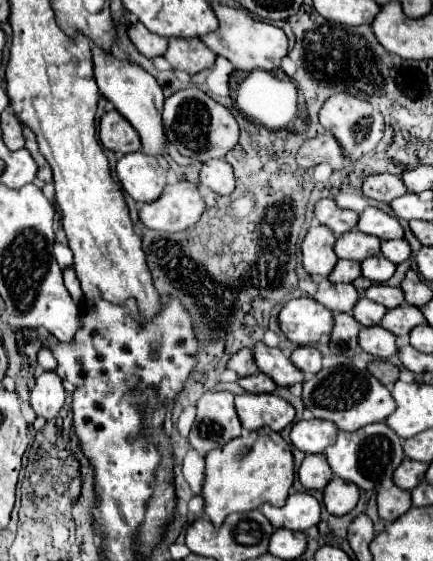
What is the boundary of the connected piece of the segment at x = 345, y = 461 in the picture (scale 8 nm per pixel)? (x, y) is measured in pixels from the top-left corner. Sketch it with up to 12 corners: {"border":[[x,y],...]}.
{"border":[[386,423],[340,431],[326,455],[334,475],[364,491],[404,459]]}

